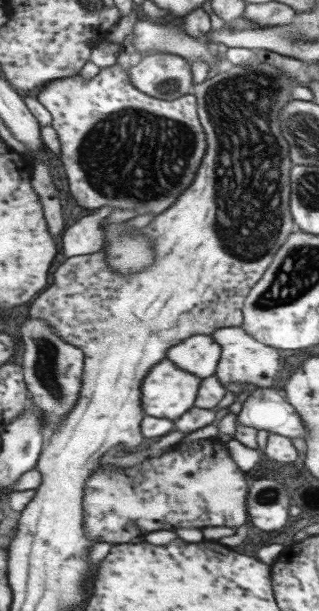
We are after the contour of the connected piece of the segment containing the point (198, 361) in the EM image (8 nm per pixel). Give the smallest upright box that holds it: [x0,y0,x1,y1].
[167,334,223,379]

